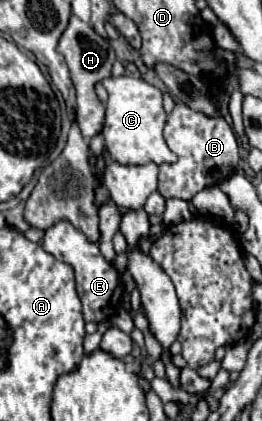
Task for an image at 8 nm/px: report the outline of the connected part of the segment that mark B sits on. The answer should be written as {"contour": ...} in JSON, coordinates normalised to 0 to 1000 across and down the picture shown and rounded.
{"contour":[[[676,245],[630,292],[630,335],[645,354],[683,368],[676,387],[607,397],[607,458],[630,473],[683,468],[721,477],[744,458],[798,439],[844,435],[905,401],[912,340],[851,278],[790,278],[698,245]]]}

